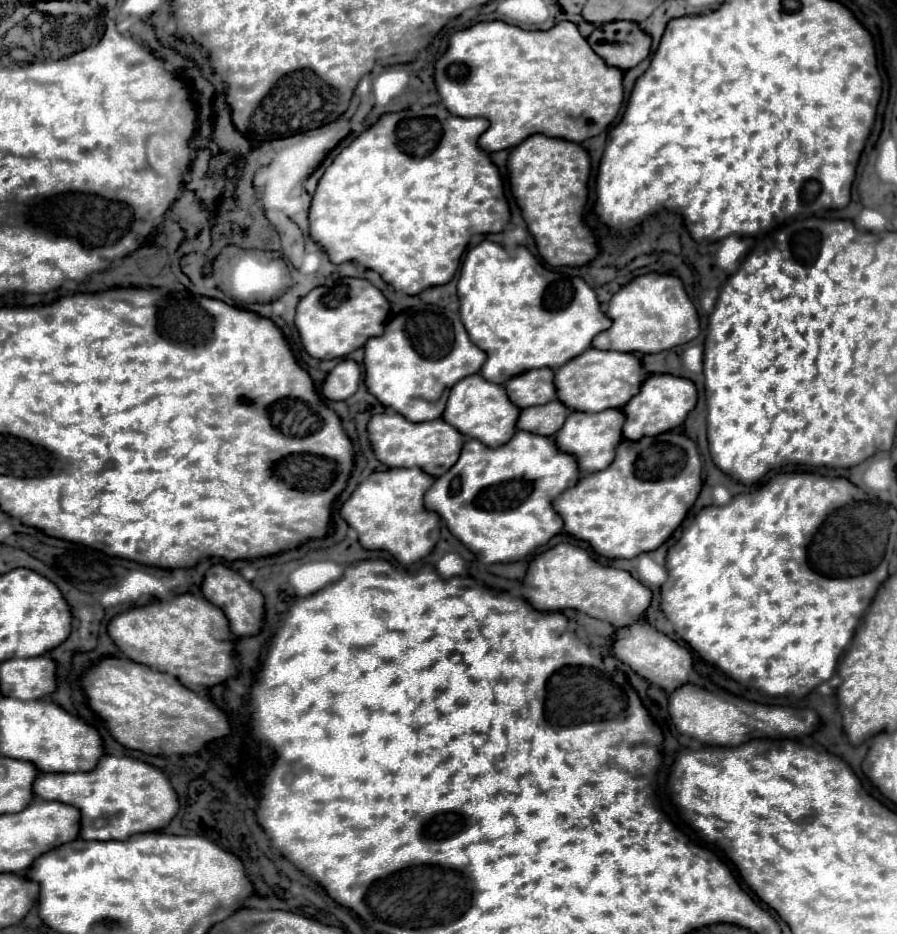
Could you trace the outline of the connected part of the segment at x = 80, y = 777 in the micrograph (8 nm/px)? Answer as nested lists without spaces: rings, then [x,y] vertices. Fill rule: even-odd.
[[[103,755],[95,769],[87,773],[39,773],[33,781],[33,795],[77,807],[81,813],[79,837],[87,841],[129,839],[135,833],[159,831],[179,809],[177,795],[161,769],[133,757],[115,755]]]

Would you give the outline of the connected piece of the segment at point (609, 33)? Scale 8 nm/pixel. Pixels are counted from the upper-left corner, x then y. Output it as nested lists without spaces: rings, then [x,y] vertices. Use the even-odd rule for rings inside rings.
[[[613,21],[595,27],[587,37],[591,49],[609,65],[627,71],[641,63],[651,49],[651,37],[633,21]]]

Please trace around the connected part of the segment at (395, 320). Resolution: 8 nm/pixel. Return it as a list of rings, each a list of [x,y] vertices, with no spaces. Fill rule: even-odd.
[[[325,261],[321,275],[329,281],[335,281],[337,277],[361,277],[375,285],[389,301],[405,301],[405,305],[397,309],[387,321],[385,333],[381,337],[369,339],[363,345],[365,387],[383,407],[393,409],[413,423],[433,421],[439,417],[439,411],[443,411],[443,403],[447,399],[443,393],[459,379],[479,373],[479,367],[483,365],[483,351],[479,351],[479,347],[467,339],[467,331],[463,331],[463,323],[459,323],[459,303],[455,299],[455,289],[449,289],[451,283],[441,287],[439,297],[433,287],[421,295],[407,297],[403,293],[395,295],[395,291],[383,283],[375,271],[369,271],[357,263],[331,265]]]

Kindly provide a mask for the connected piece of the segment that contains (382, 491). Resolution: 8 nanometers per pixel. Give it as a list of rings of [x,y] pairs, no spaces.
[[[419,467],[375,471],[355,487],[339,513],[357,531],[363,549],[383,549],[401,565],[411,565],[429,555],[439,539],[439,515],[423,507],[423,491],[431,483],[433,479],[423,475]]]

